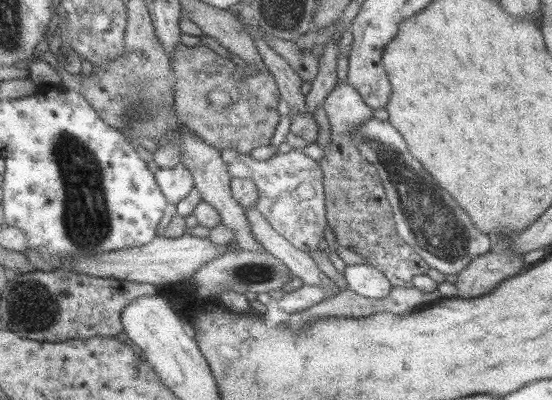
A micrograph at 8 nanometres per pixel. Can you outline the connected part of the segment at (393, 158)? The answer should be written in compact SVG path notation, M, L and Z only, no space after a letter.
M370 117L352 132L352 143L363 158L372 163L382 181L384 193L392 208L396 232L413 251L439 273L456 274L473 257L489 251L491 236L481 233L467 213L441 189L429 175L423 179L423 169L409 153L402 136L387 122Z

